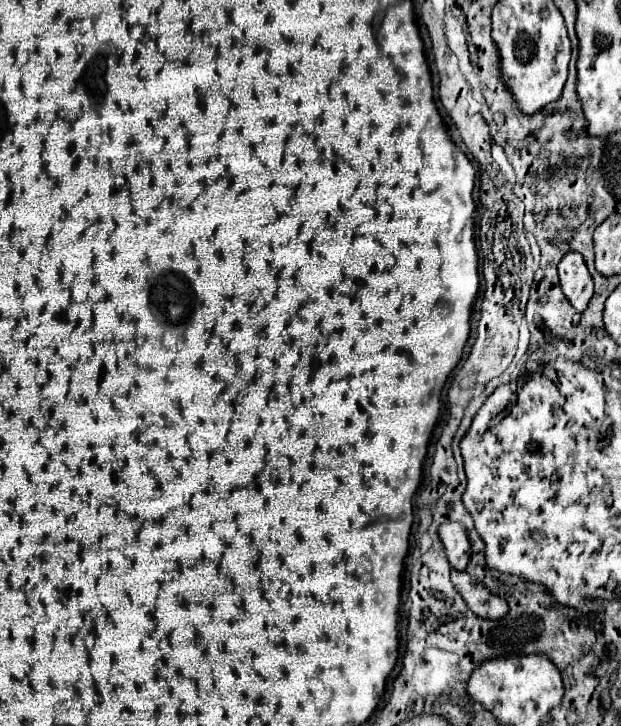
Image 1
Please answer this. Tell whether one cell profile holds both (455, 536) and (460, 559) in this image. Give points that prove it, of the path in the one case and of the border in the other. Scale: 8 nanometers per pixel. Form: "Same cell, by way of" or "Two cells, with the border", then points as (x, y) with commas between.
Same cell, by way of (461, 544), (453, 560), (460, 564)

